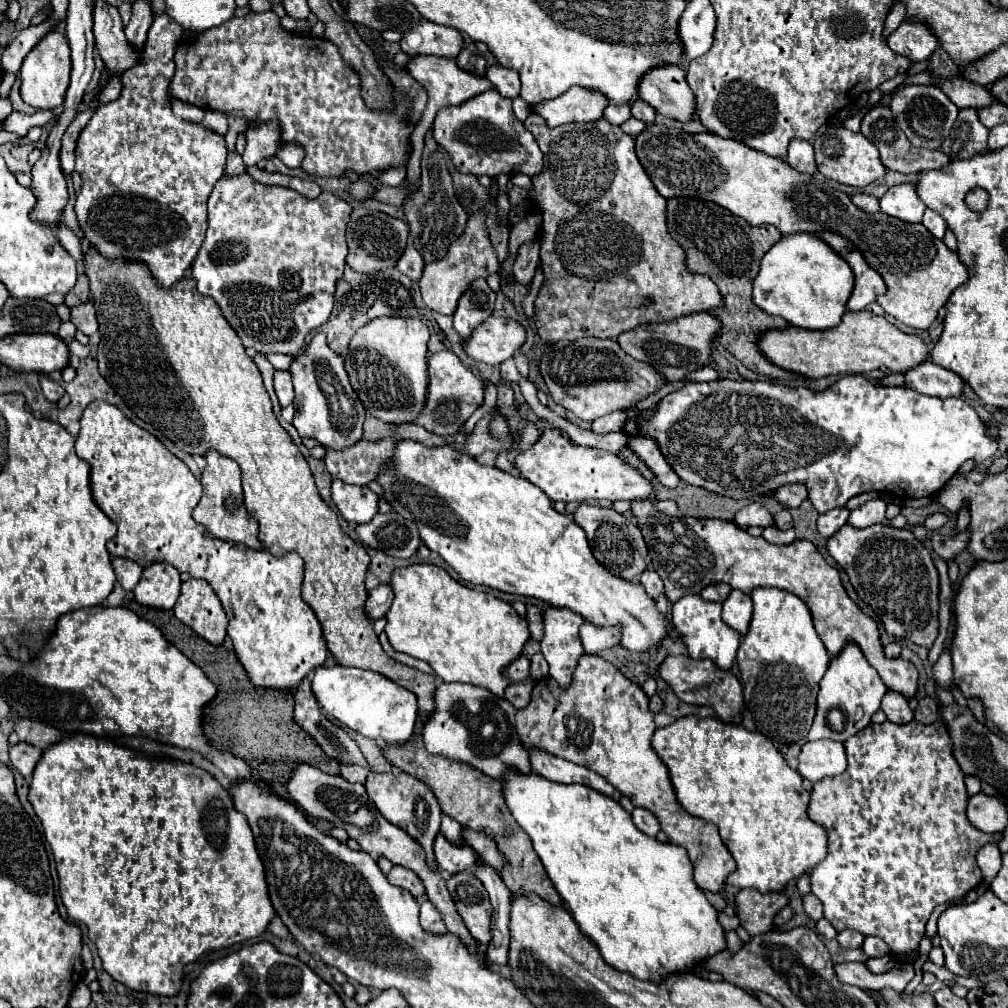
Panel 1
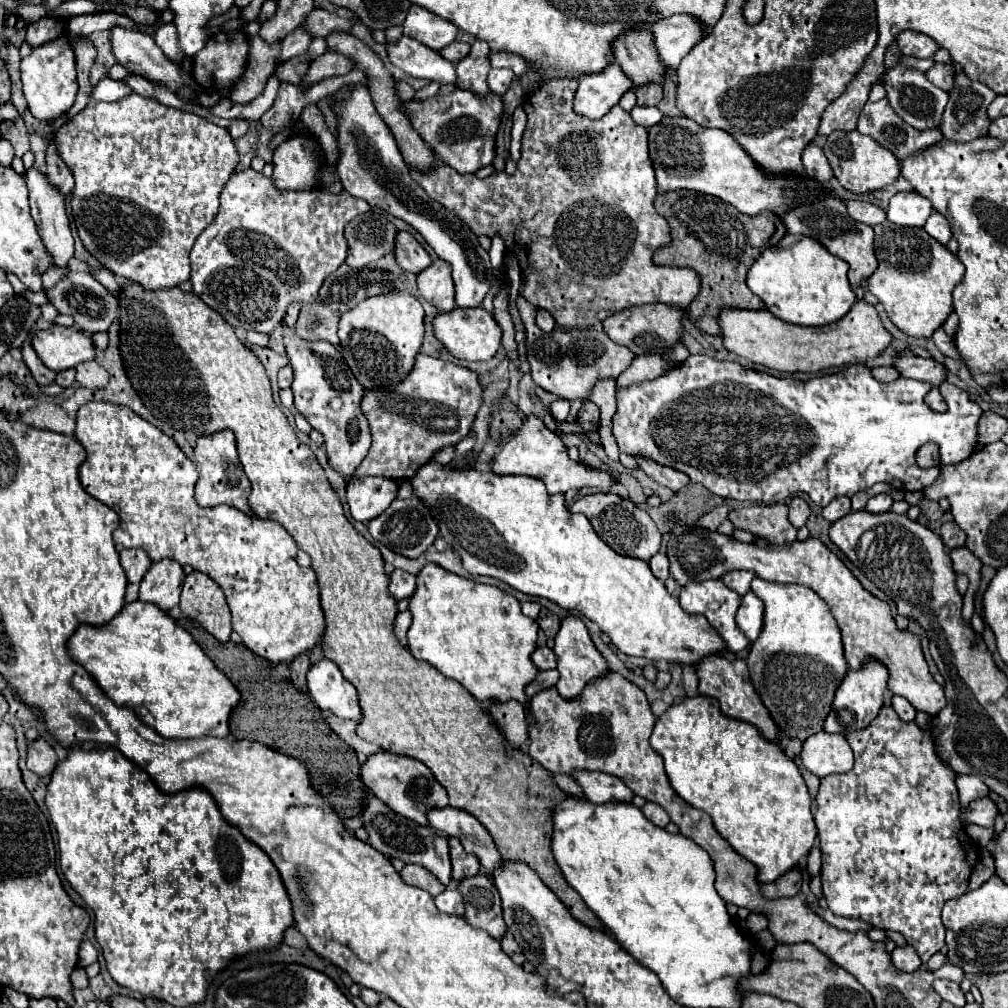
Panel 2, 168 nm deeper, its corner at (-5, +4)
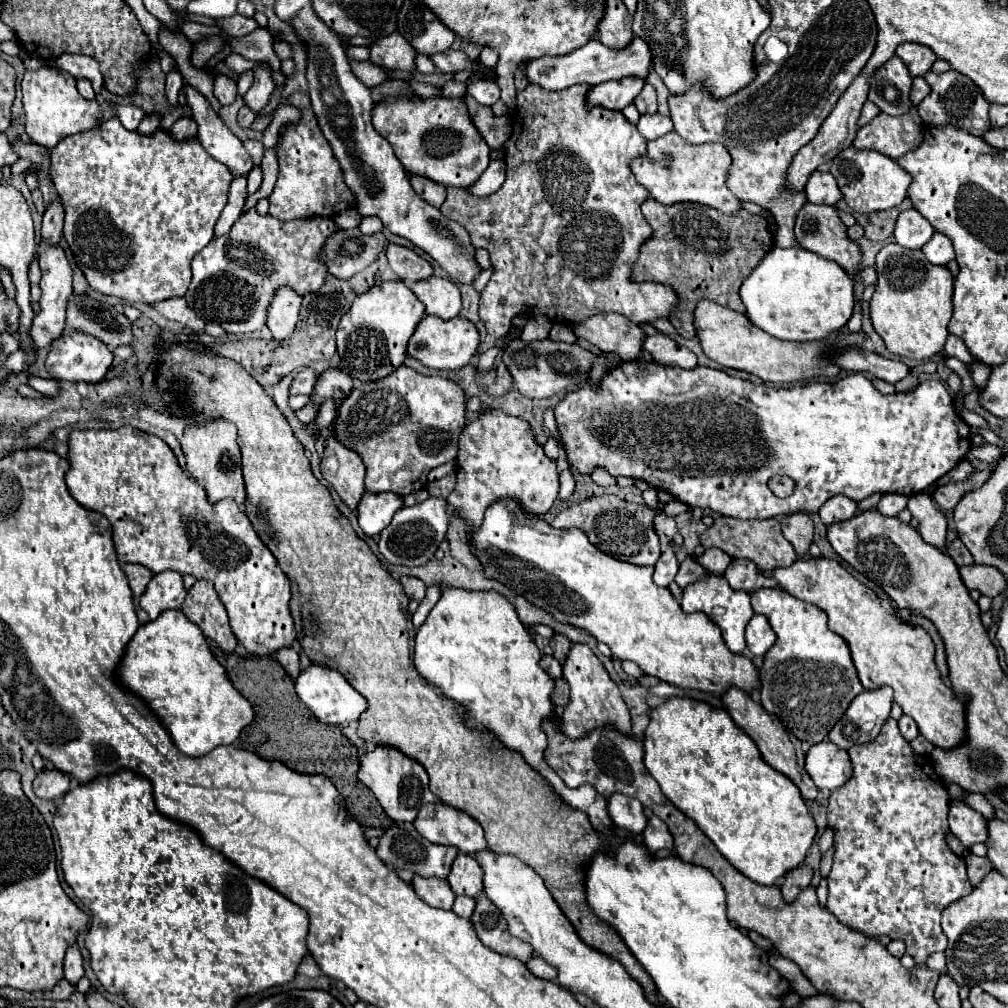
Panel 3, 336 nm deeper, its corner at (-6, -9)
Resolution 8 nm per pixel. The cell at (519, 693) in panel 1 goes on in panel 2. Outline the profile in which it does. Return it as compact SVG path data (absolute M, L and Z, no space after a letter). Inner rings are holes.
M556 669L540 671L540 673L534 677L534 681L526 687L526 695L532 697L532 695L536 695L538 691L544 691L544 689L554 687L556 683L558 683L558 671L556 671Z

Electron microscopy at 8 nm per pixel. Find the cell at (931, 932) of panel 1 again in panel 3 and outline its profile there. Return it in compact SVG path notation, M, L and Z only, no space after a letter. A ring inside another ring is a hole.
M965 854L965 864L967 864L967 876L969 876L969 882L973 886L977 886L991 870L993 870L993 864L987 856L975 856L975 854Z

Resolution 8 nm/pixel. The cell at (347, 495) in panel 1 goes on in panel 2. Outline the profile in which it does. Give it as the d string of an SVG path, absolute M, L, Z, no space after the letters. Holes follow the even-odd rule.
M354 477L346 487L350 513L356 521L368 523L390 507L398 495L398 483L382 477Z

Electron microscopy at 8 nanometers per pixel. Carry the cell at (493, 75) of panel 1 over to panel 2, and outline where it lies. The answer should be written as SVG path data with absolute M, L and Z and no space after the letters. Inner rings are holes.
M490 69L486 81L488 81L488 87L490 87L492 93L504 95L506 89L510 87L512 79L514 79L514 73L508 71L508 69Z

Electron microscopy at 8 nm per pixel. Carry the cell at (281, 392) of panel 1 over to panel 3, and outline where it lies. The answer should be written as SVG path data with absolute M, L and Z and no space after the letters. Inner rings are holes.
M299 370L297 372L297 376L293 378L293 382L291 382L291 390L289 390L289 394L291 396L297 396L297 394L311 394L311 388L313 388L313 384L315 384L315 372L313 370Z

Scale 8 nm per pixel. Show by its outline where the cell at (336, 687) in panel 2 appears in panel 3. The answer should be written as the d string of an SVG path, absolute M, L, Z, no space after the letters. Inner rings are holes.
M311 664L307 670L299 674L295 680L295 692L299 694L301 702L315 714L315 718L323 724L335 724L335 726L347 726L349 722L355 722L359 714L367 708L367 702L361 694L357 694L351 684L337 672L323 668L319 664Z

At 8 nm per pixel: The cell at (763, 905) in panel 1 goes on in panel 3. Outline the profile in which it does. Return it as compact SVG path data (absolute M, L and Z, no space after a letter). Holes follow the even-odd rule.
M799 866L799 868L791 870L781 882L783 900L793 902L799 896L799 892L811 884L811 878L813 878L813 870L809 866Z

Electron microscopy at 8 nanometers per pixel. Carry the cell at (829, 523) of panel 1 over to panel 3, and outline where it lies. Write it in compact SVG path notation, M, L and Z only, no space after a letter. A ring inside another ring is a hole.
M833 496L819 510L819 516L821 516L821 520L823 520L825 526L837 524L837 522L845 522L845 520L853 518L855 514L857 514L857 504L853 500L843 498L843 496Z

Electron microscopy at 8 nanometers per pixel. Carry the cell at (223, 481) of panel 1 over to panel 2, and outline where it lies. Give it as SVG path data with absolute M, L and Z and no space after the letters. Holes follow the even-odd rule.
M218 431L214 435L202 435L196 439L194 445L194 459L200 469L200 479L196 483L196 501L200 507L214 507L216 503L232 505L244 513L250 513L248 495L250 495L250 481L242 469L242 463L236 453L236 439L234 433Z

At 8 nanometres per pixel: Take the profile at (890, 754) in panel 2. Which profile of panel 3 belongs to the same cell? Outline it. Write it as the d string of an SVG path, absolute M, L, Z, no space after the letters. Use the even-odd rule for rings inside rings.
M895 718L883 724L875 740L855 744L849 756L853 762L853 776L845 786L831 792L827 806L827 828L835 832L833 868L827 878L827 910L841 924L869 938L887 934L891 940L903 940L907 954L915 958L917 966L925 966L931 954L947 948L947 938L939 926L943 908L973 890L967 880L963 858L953 854L947 846L949 794L939 776L935 776L929 758L915 754L911 744L903 740Z

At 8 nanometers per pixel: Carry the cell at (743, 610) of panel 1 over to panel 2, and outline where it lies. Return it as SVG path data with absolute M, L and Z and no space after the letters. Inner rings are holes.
M748 591L744 597L742 597L742 607L738 609L738 615L736 615L736 623L738 627L746 633L746 637L750 639L750 643L754 643L754 639L760 635L762 631L762 601L752 593Z

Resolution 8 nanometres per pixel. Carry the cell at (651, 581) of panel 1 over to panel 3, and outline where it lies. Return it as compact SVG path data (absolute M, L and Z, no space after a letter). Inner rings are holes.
M667 548L655 564L655 574L653 574L655 584L657 586L669 586L677 574L677 566L679 566L679 562L677 562L673 550Z

